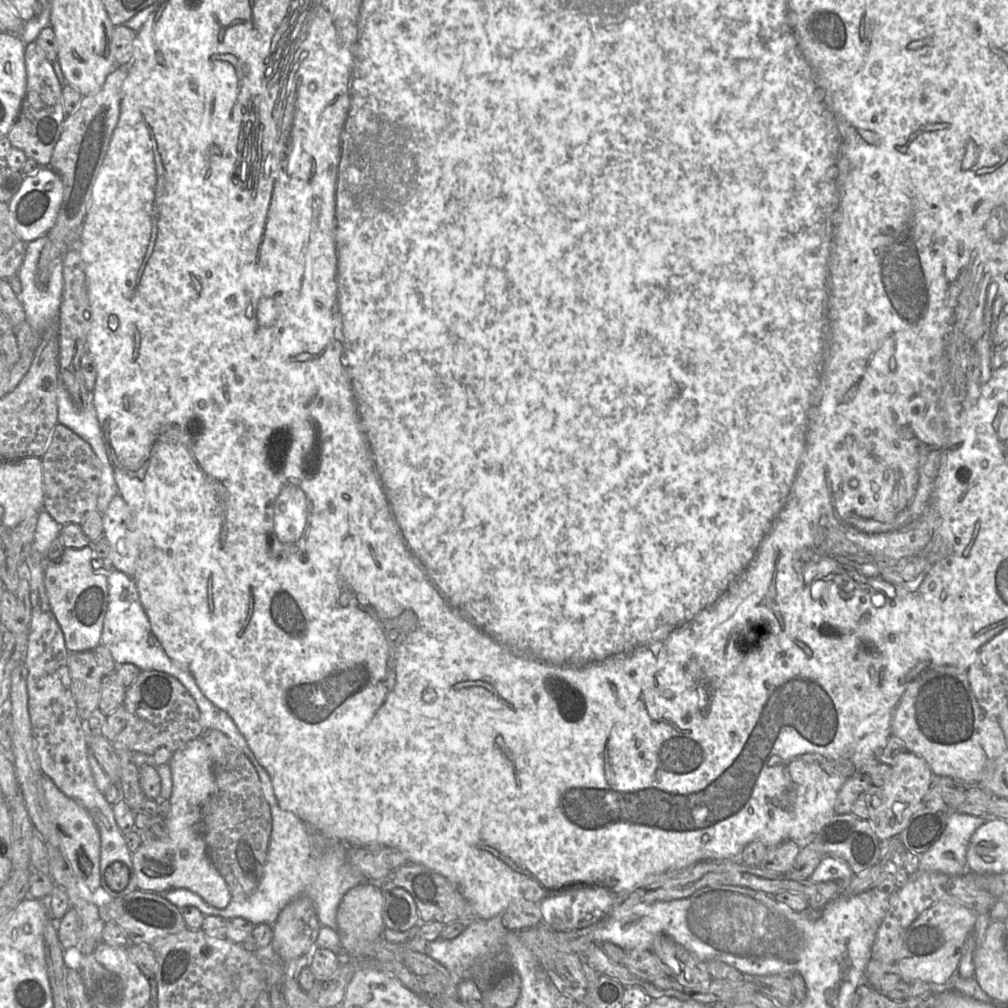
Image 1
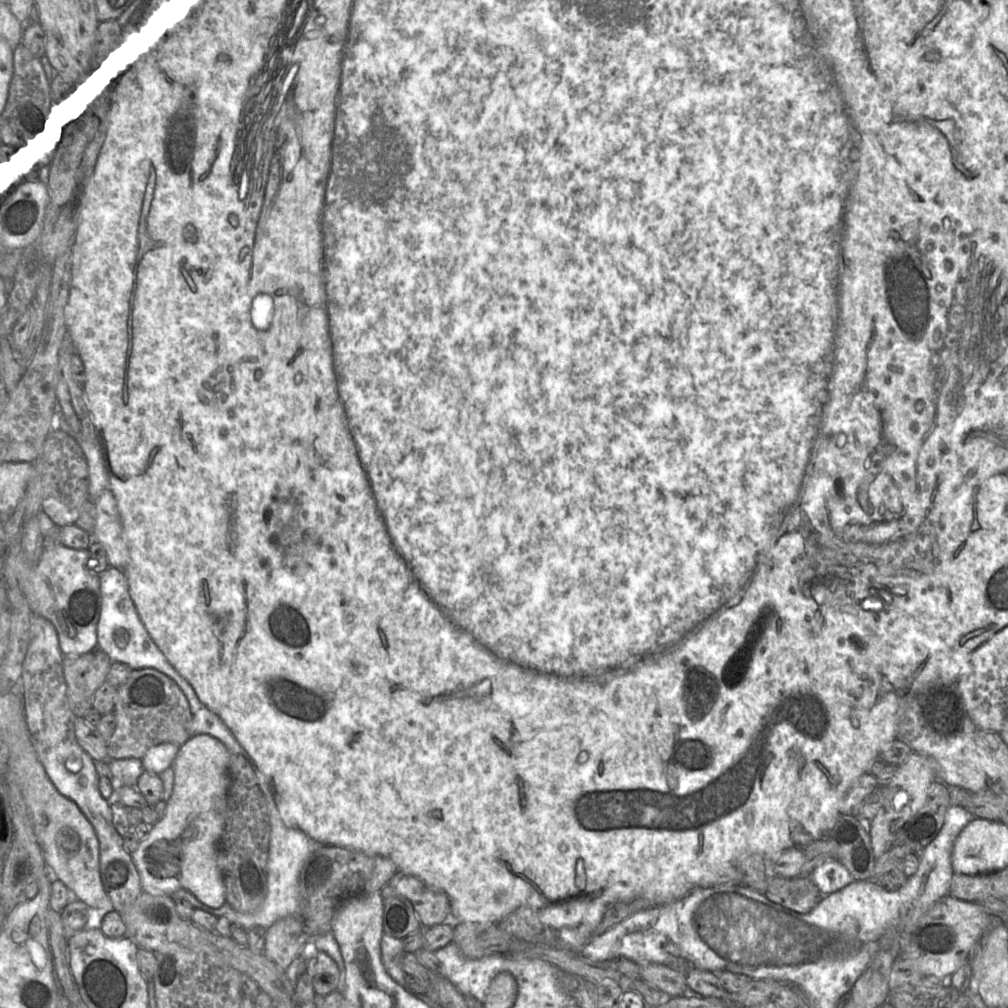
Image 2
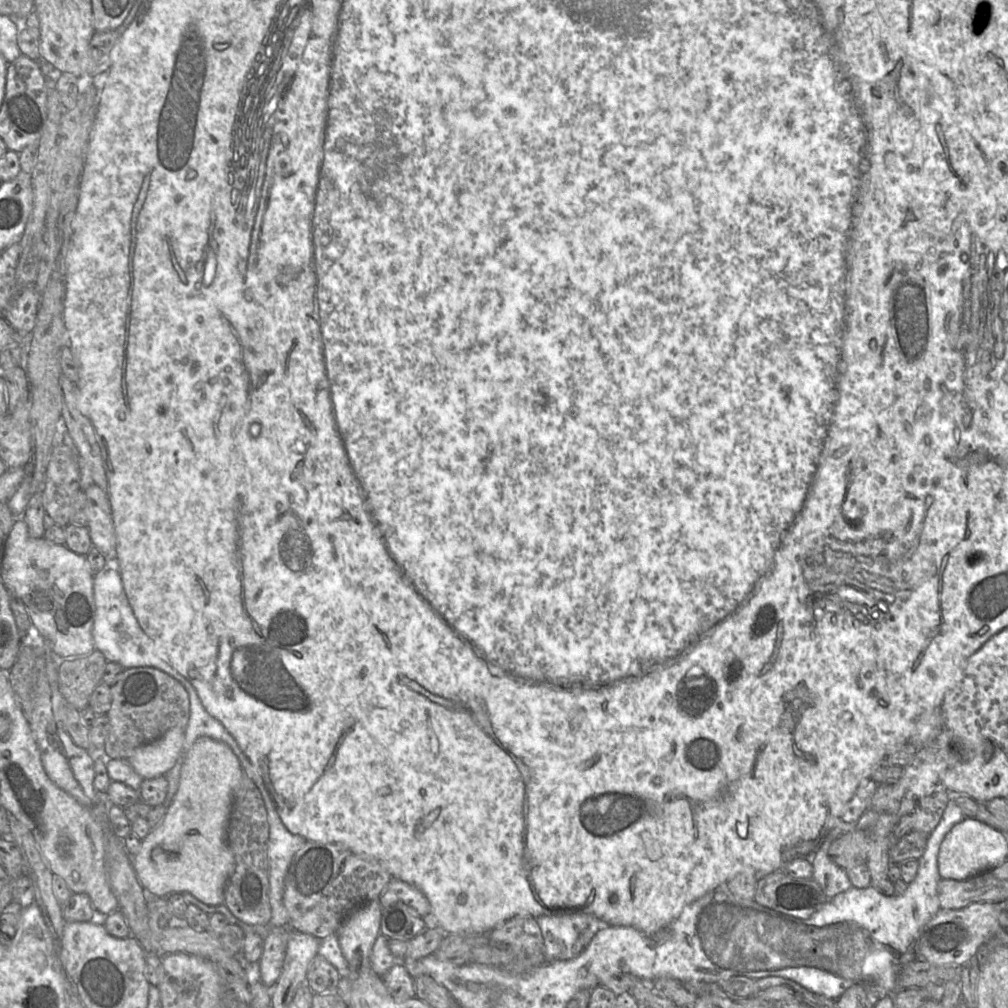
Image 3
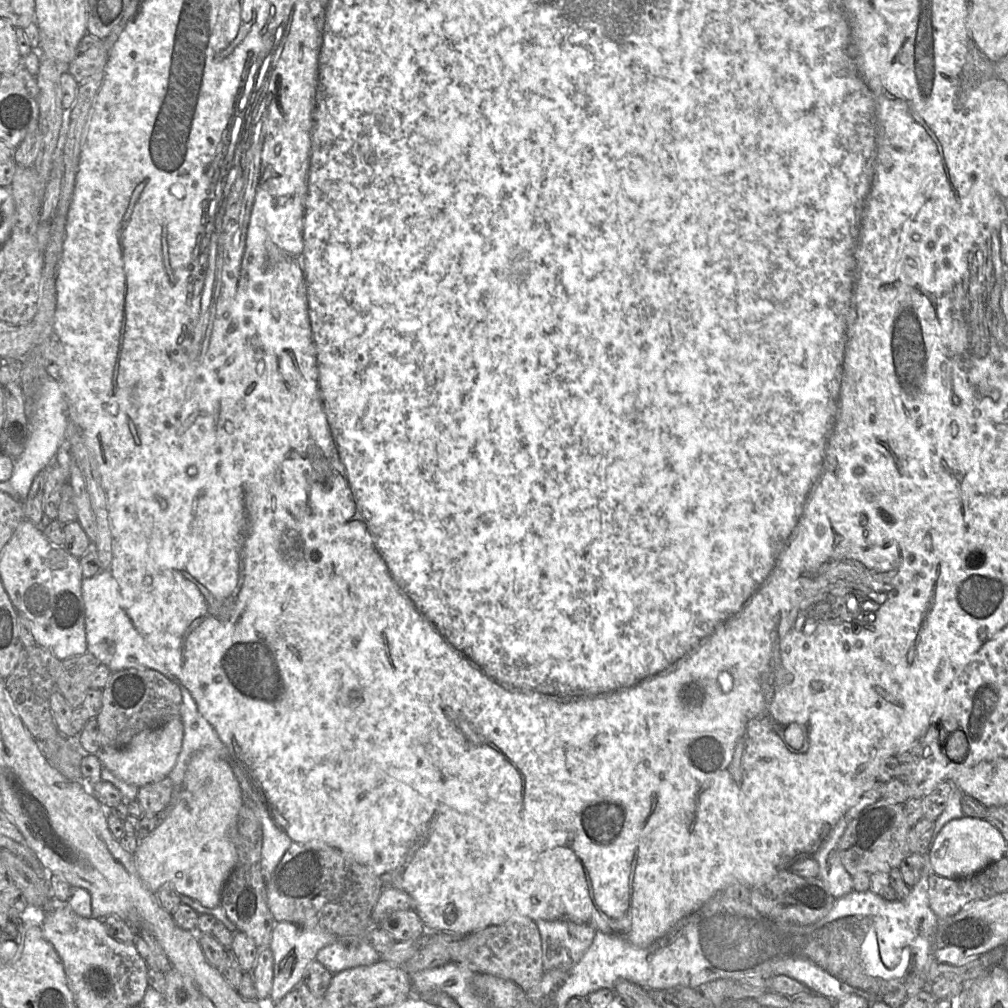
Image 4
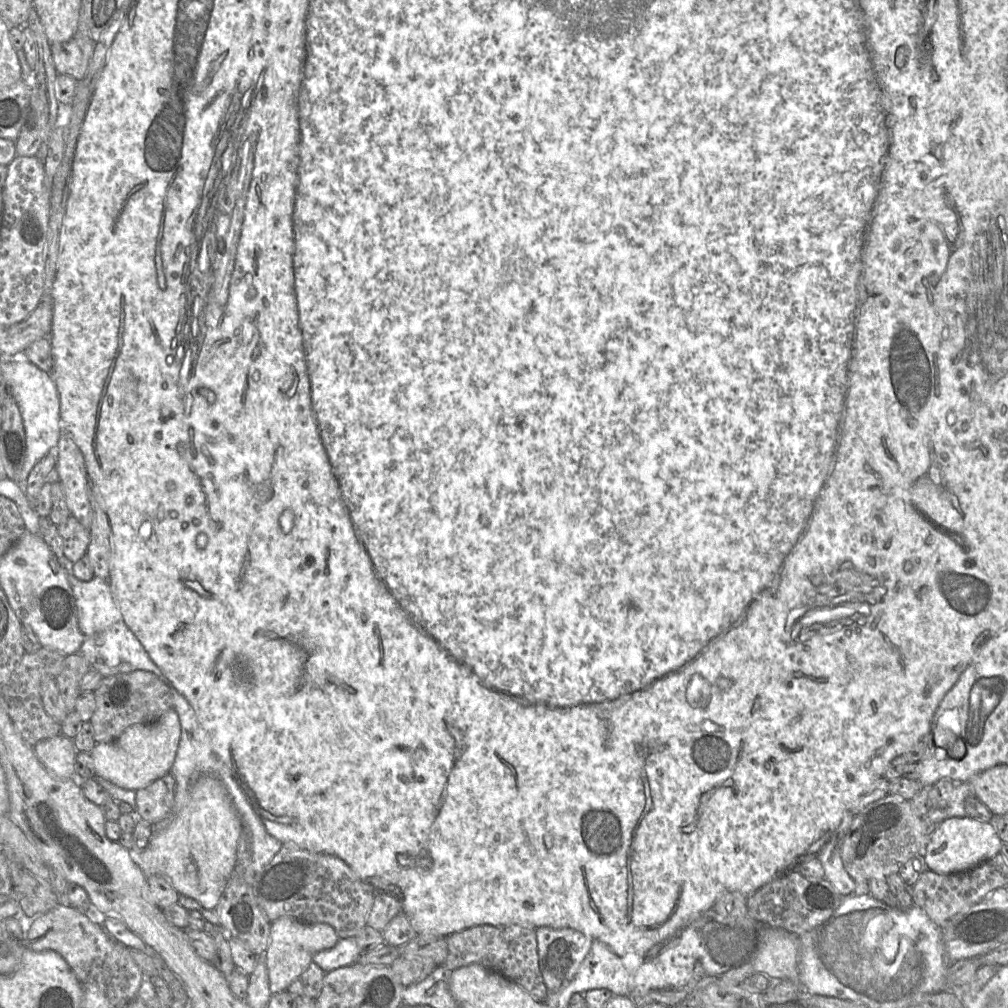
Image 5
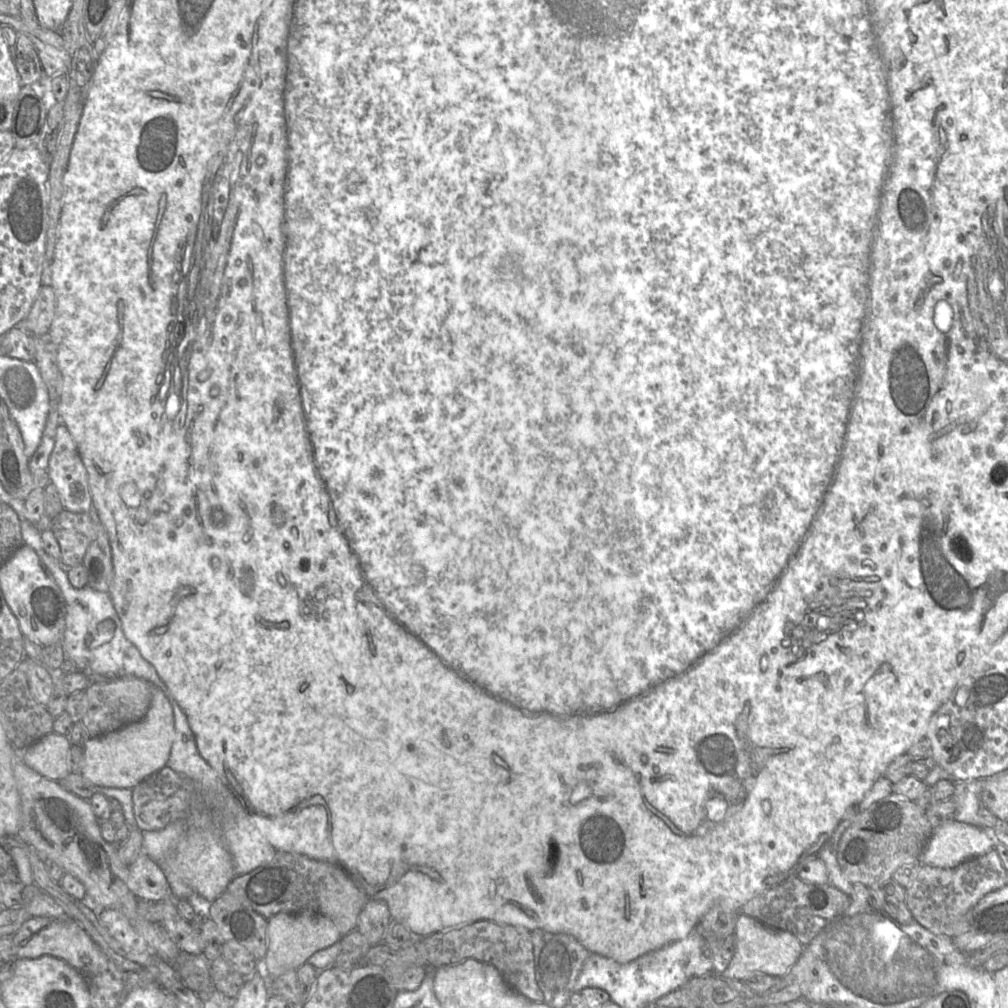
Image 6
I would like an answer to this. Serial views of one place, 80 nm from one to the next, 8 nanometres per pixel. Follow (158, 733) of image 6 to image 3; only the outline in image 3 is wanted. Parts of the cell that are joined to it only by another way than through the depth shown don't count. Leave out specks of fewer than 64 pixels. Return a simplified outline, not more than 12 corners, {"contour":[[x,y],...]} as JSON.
{"contour":[[169,729],[127,760],[143,779],[165,776],[182,756],[184,729]]}

